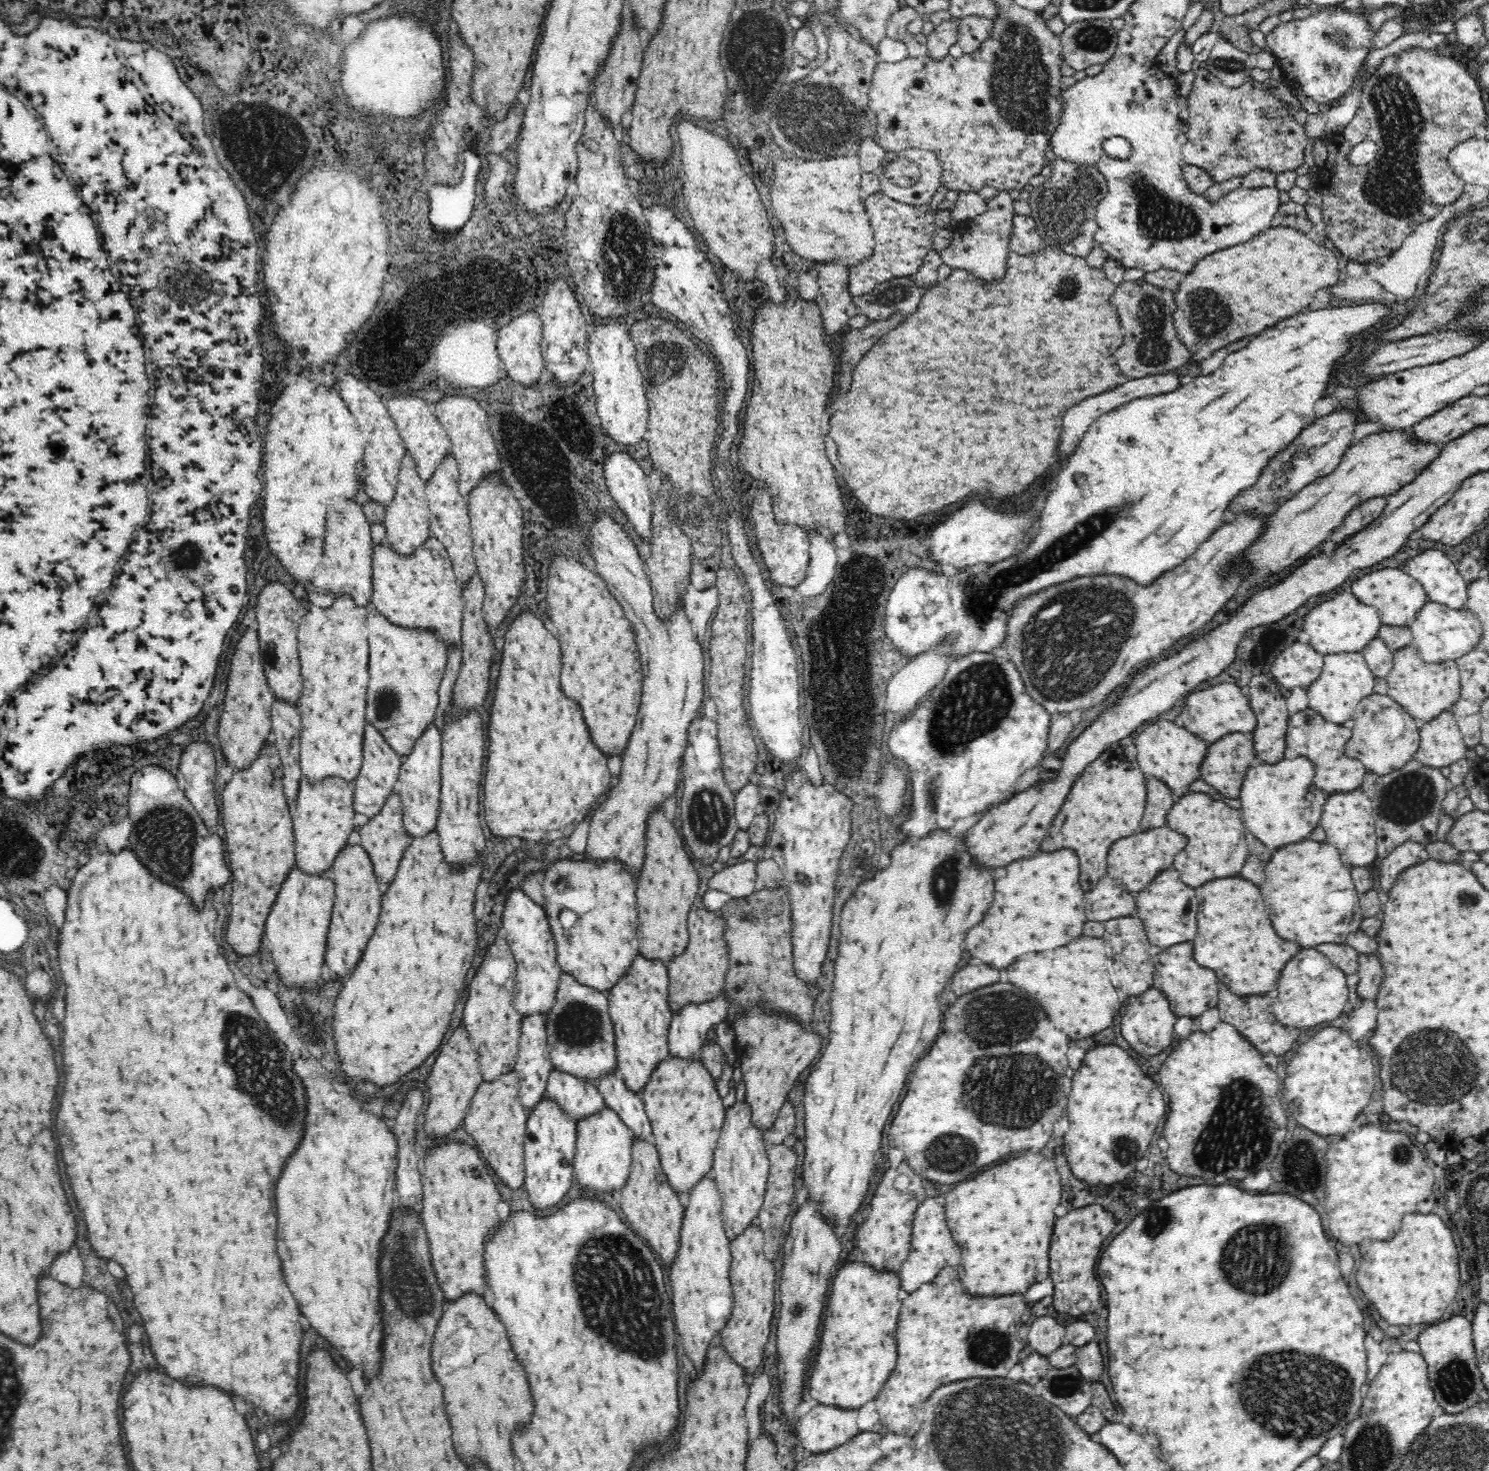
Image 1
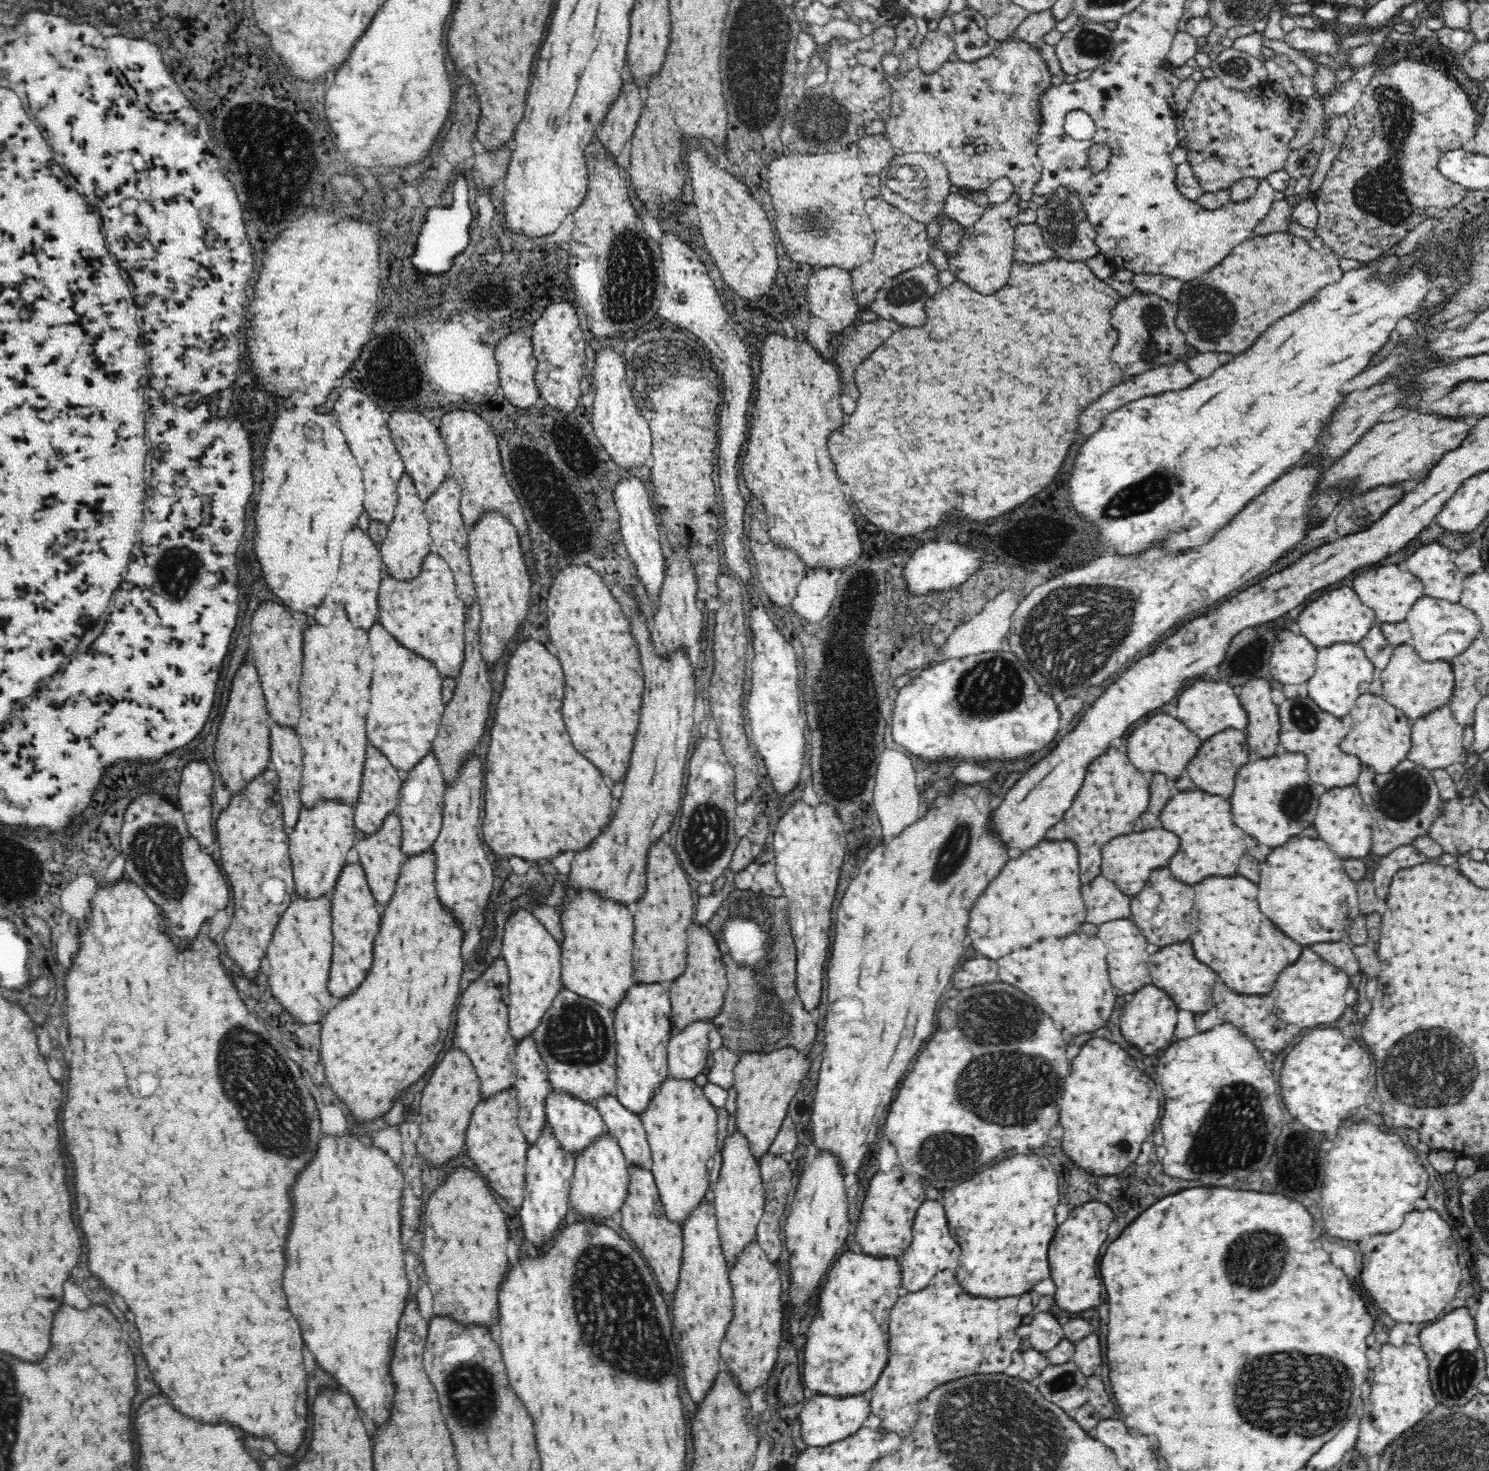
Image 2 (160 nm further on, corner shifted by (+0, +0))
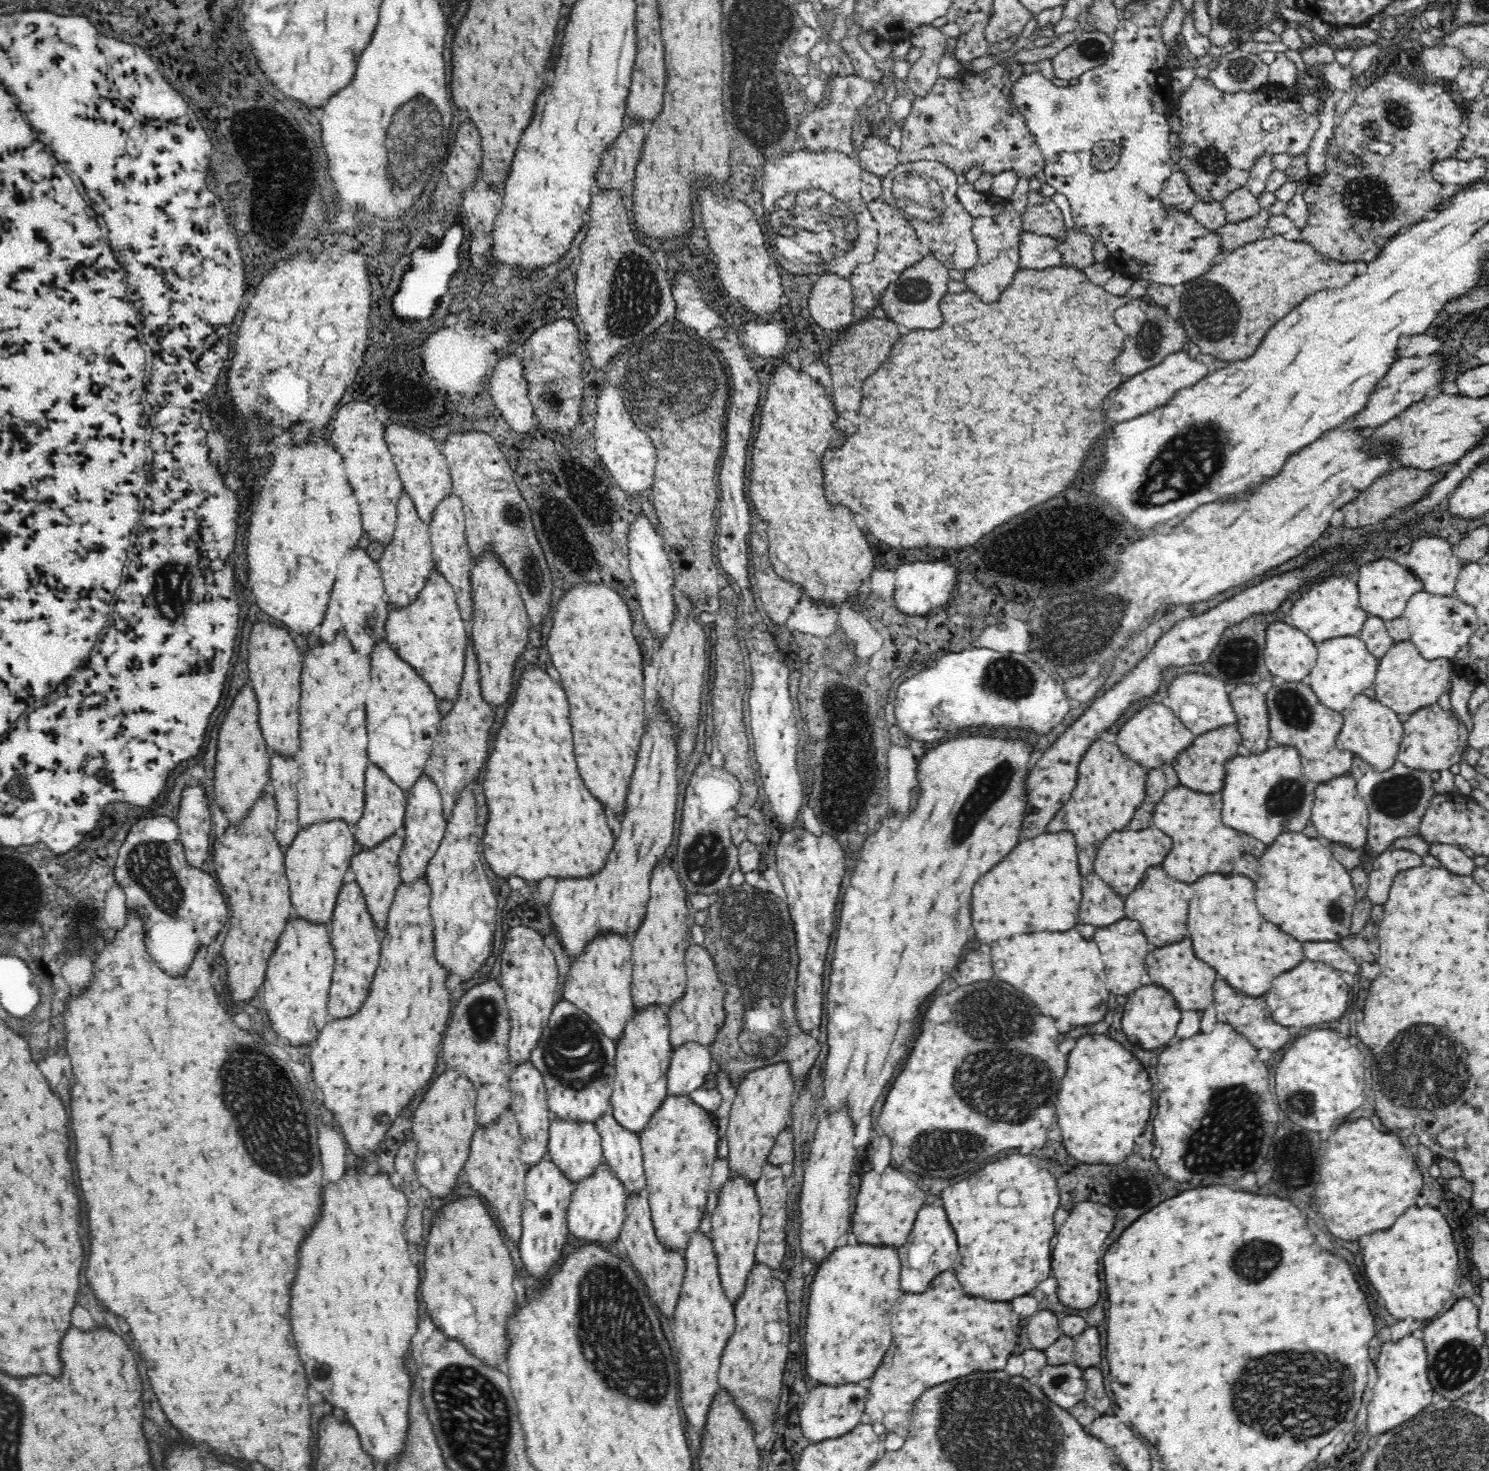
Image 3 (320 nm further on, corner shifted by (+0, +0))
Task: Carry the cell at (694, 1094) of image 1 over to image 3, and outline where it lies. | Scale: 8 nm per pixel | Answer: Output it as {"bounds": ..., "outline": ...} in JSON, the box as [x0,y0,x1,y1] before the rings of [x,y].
{"bounds":[639,1093,719,1249],"outline":[[[670,1093],[652,1113],[648,1124],[639,1132],[646,1171],[646,1191],[652,1221],[660,1241],[673,1249],[685,1249],[692,1231],[698,1228],[706,1210],[706,1200],[711,1190],[713,1164],[716,1162],[719,1133],[712,1112],[694,1102],[688,1093]]]}

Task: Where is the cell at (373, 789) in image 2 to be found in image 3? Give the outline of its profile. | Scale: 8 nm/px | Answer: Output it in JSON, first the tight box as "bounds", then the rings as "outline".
{"bounds":[355,764,407,848],"outline":[[[368,764],[365,774],[365,805],[362,816],[355,822],[355,840],[364,848],[376,846],[381,840],[396,832],[402,832],[407,792],[392,780],[391,776],[376,764]]]}

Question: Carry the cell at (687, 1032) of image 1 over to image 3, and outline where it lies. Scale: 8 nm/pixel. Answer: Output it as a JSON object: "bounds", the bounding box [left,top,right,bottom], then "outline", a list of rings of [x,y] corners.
{"bounds":[667,1041,711,1096],"outline":[[[698,1041],[673,1046],[667,1070],[667,1093],[678,1096],[700,1088],[710,1074],[711,1060],[710,1051]]]}

